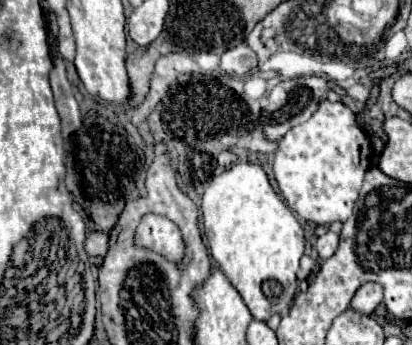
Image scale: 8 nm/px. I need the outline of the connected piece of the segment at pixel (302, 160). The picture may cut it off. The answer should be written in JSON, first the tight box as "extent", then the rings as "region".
{"extent":[272,101,372,225],"region":[[[322,101],[306,123],[292,127],[280,139],[272,169],[292,211],[308,223],[330,225],[352,215],[372,152],[371,140],[356,123],[356,115],[344,103]]]}

